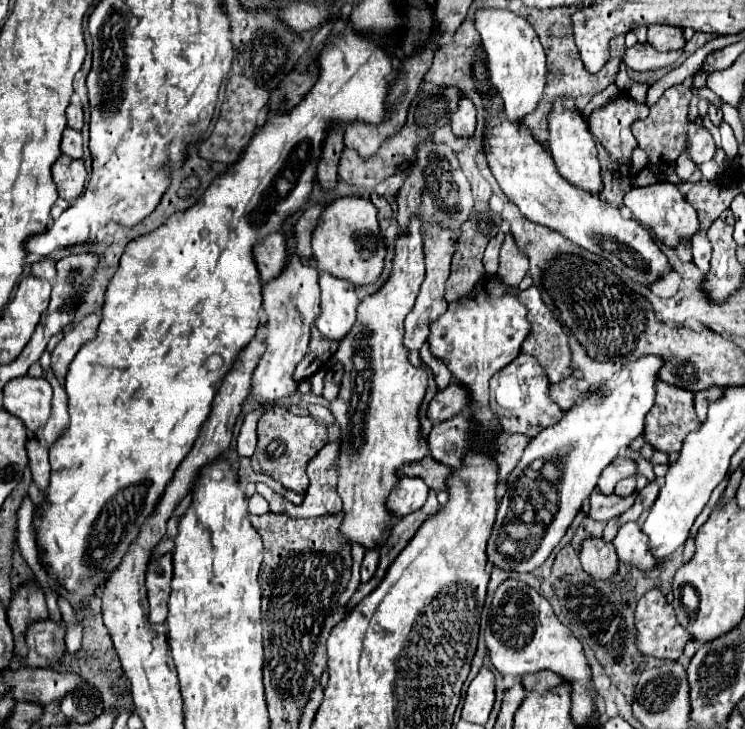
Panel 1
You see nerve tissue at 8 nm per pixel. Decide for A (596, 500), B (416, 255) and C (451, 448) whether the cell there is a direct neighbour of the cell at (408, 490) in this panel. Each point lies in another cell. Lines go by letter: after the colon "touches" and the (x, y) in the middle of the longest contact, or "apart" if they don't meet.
A: apart
B: touches (388, 499)
C: apart

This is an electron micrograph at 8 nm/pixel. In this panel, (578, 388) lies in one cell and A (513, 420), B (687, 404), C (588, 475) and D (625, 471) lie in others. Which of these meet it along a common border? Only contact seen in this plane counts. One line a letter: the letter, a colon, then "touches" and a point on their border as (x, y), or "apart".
A: touches (554, 400)
B: apart
C: touches (574, 402)
D: apart

